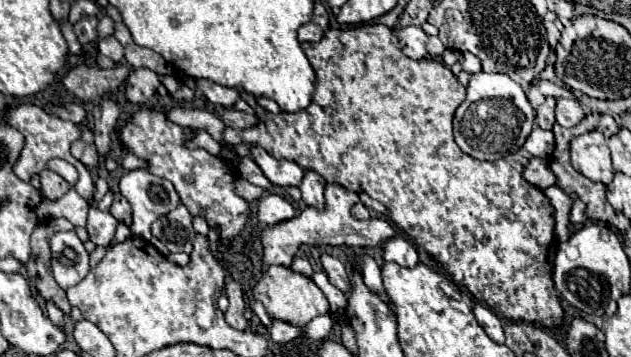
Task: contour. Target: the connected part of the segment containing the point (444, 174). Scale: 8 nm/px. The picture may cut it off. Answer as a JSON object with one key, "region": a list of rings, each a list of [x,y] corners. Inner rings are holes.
{"region":[[[363,24],[359,28],[349,28],[349,30],[333,30],[329,28],[325,32],[325,36],[311,44],[311,42],[303,42],[301,44],[315,74],[317,74],[317,90],[315,96],[311,100],[311,104],[305,110],[299,110],[295,114],[289,112],[279,112],[279,114],[271,114],[267,110],[263,110],[261,106],[257,106],[255,98],[247,92],[241,94],[241,98],[255,110],[259,122],[253,128],[247,130],[231,130],[225,128],[223,132],[223,140],[229,144],[241,144],[241,142],[251,142],[255,146],[265,148],[271,156],[279,158],[279,160],[293,160],[297,162],[301,168],[313,168],[317,174],[321,174],[325,178],[325,182],[329,184],[341,184],[347,190],[369,194],[371,198],[379,200],[387,212],[389,212],[389,220],[401,228],[409,238],[415,240],[417,246],[421,246],[425,252],[429,252],[435,260],[439,260],[443,264],[443,268],[451,274],[453,282],[457,286],[467,288],[479,302],[485,302],[491,310],[501,312],[505,318],[515,320],[515,322],[533,322],[537,326],[545,326],[545,328],[557,328],[563,322],[563,308],[561,308],[561,298],[557,294],[557,290],[553,288],[553,252],[557,252],[557,238],[555,238],[555,208],[551,206],[549,198],[545,196],[545,192],[533,184],[529,184],[523,178],[523,170],[529,164],[529,158],[525,152],[515,152],[509,154],[501,160],[485,162],[485,160],[473,160],[471,156],[465,156],[461,152],[461,148],[457,148],[455,140],[453,140],[453,112],[457,110],[457,106],[465,100],[465,86],[457,80],[457,76],[443,66],[441,62],[433,60],[433,58],[423,58],[423,60],[411,60],[407,58],[401,48],[399,48],[399,40],[393,34],[391,28],[383,26],[383,24]]]}

